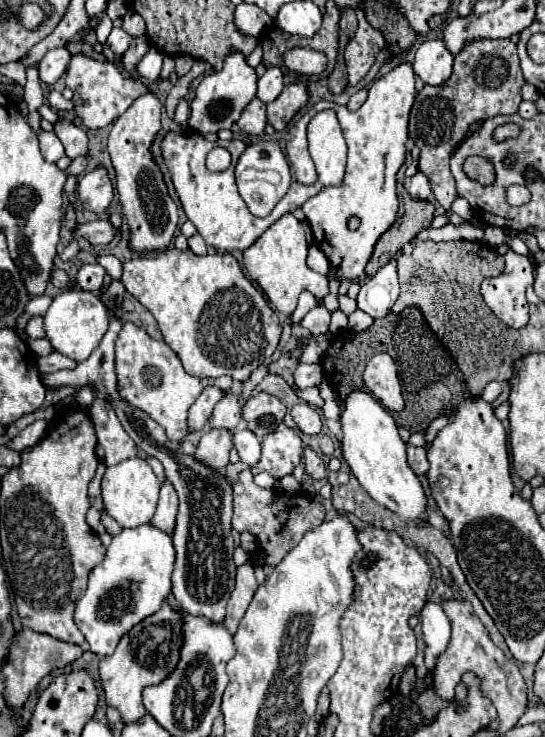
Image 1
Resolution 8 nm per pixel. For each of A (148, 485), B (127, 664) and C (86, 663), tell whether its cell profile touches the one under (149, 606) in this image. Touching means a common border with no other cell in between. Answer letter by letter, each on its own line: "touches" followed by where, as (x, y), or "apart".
A: touches (135, 527)
B: touches (130, 629)
C: touches (93, 653)

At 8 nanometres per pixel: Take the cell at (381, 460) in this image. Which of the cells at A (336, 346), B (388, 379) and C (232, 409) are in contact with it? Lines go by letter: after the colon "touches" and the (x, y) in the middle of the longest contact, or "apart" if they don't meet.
A: touches (348, 393)
B: touches (379, 401)
C: apart

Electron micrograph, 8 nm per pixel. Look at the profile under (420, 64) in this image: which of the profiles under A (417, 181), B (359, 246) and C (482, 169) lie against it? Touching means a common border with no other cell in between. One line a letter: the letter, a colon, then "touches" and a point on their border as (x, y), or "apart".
A: apart
B: touches (412, 69)
C: apart

